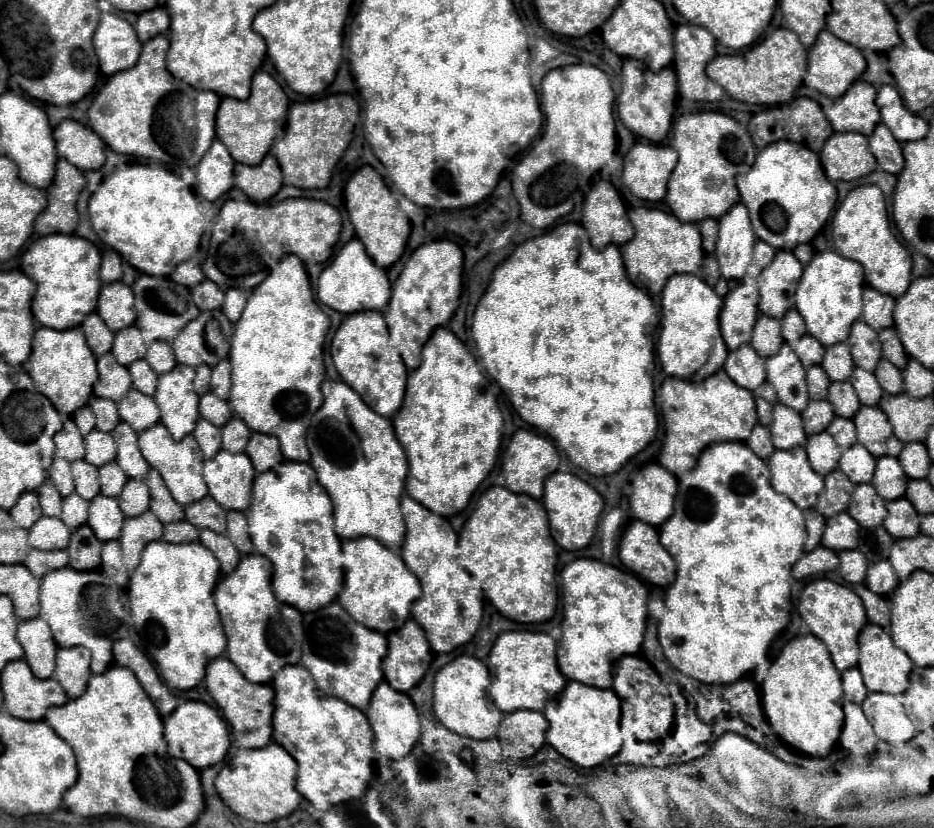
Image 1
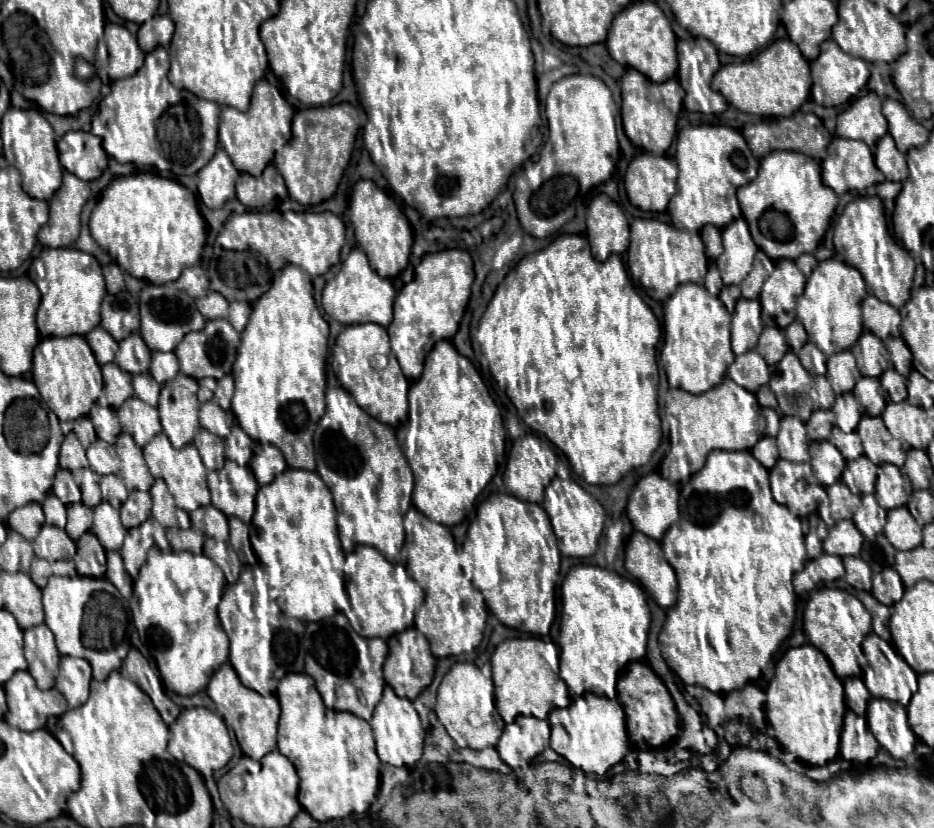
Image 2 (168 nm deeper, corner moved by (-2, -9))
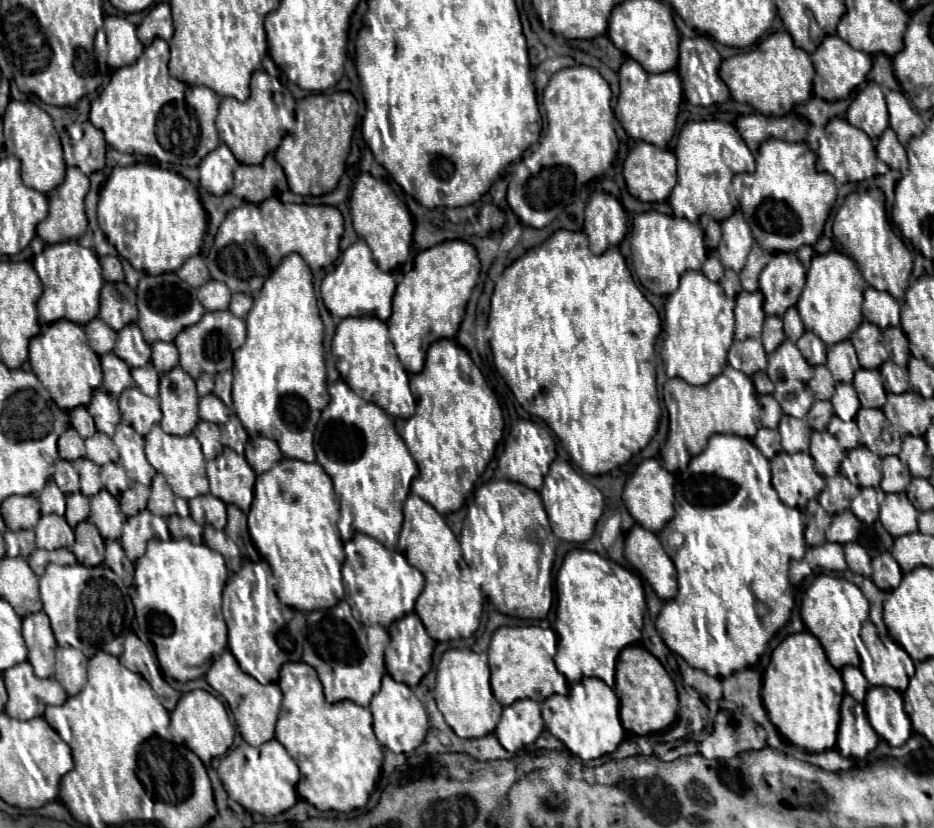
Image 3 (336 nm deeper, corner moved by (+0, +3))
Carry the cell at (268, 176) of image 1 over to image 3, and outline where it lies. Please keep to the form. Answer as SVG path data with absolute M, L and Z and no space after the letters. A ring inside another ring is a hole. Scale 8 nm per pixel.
M271 154L260 165L240 164L234 171L233 183L233 194L247 202L261 202L275 191L288 189L284 171Z

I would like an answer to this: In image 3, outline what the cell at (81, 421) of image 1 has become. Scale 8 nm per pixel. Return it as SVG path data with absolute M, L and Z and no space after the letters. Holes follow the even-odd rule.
M79 406L79 408L71 410L69 416L71 416L71 426L79 432L81 438L89 438L97 432L95 424L93 424L93 416L87 412L85 406Z

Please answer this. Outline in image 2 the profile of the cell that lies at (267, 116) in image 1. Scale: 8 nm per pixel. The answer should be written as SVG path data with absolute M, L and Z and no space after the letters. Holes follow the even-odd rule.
M261 80L255 86L253 98L251 98L251 106L247 112L239 112L235 108L223 108L221 110L221 120L219 120L219 144L225 148L225 152L231 156L231 162L235 164L235 168L239 172L247 172L251 176L261 176L263 168L270 164L275 156L273 147L284 147L287 141L284 139L285 134L289 134L292 119L294 116L294 108L288 102L286 97L275 86L269 86L267 80Z

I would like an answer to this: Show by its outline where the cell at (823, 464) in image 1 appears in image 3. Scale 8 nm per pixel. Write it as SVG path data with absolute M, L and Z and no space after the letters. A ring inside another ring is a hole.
M825 430L825 432L811 434L809 454L813 456L813 460L817 464L817 472L821 472L821 476L835 476L839 472L841 460L845 458L847 452L839 446L837 438Z

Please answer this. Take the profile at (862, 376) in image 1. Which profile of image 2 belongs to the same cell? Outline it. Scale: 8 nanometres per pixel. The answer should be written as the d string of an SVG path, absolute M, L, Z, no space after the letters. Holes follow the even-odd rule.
M867 376L859 378L859 382L853 388L853 394L869 416L881 416L883 414L887 400L885 400L885 394L881 390L879 378L867 378Z

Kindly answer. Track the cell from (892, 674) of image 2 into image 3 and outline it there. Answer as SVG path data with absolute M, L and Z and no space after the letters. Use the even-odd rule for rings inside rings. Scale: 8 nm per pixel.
M867 618L867 620L863 622L863 624L851 624L851 626L849 626L849 632L851 632L851 636L853 636L853 642L855 642L855 650L857 650L857 654L859 654L859 658L861 658L861 664L859 664L859 666L857 666L857 664L847 664L847 665L853 665L859 668L863 672L865 678L867 678L867 681L869 682L869 684L871 684L871 686L889 686L889 688L895 688L895 690L899 690L899 692L905 692L905 688L907 688L907 684L909 684L910 677L912 677L915 674L915 665L912 659L907 654L907 652L905 652L905 650L903 650L903 648L901 648L901 646L899 646L899 644L897 644L896 642L895 642L895 646L892 646L892 647L885 646L885 644L883 643L882 639L878 634L876 626L868 619L869 618Z

